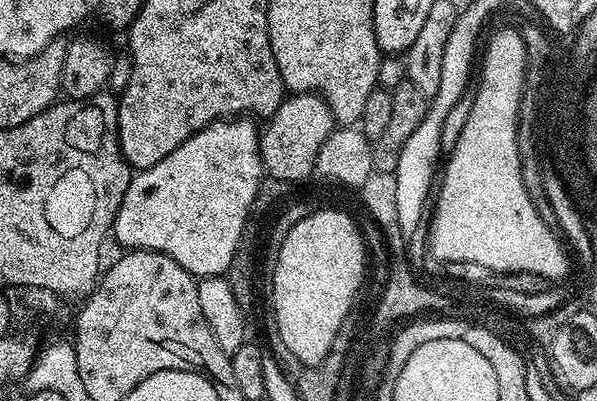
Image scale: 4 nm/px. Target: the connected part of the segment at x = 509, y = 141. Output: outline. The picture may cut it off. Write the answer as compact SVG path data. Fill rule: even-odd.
M498 28L495 33L485 49L485 62L481 61L479 65L481 81L476 82L477 94L471 107L471 115L467 115L467 124L459 135L459 143L455 143L455 151L448 154L446 161L449 162L443 165L445 178L427 245L432 256L433 253L437 256L438 262L463 261L501 273L538 273L546 279L561 277L565 272L570 272L570 258L565 249L557 253L562 242L558 234L556 233L556 237L549 230L548 223L537 214L537 209L533 206L534 198L521 178L516 129L519 93L522 90L523 58L519 54L521 44L518 43L516 35L506 33L503 28Z

